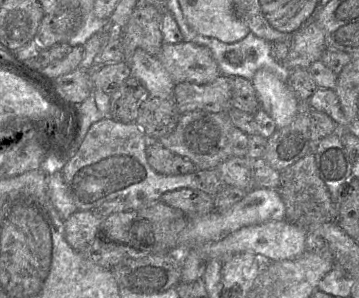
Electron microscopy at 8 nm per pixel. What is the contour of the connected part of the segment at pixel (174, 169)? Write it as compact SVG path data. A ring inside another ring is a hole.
M158 141L149 142L146 155L149 165L162 175L183 175L198 170L192 161L166 149Z

